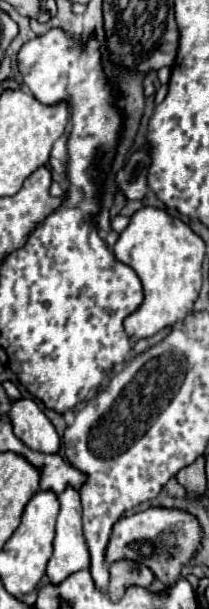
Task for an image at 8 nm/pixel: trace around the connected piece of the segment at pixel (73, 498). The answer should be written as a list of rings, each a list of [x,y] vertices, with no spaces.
[[[67,488],[63,494],[59,494],[59,502],[61,510],[55,526],[53,556],[47,564],[47,576],[55,584],[77,570],[89,568],[89,550],[83,550],[83,508],[79,506],[79,492]]]

